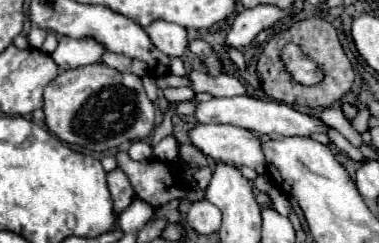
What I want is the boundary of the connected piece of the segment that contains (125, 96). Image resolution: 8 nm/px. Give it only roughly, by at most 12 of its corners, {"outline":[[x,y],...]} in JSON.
{"outline":[[103,64],[45,88],[45,122],[101,154],[151,134],[139,76]]}

